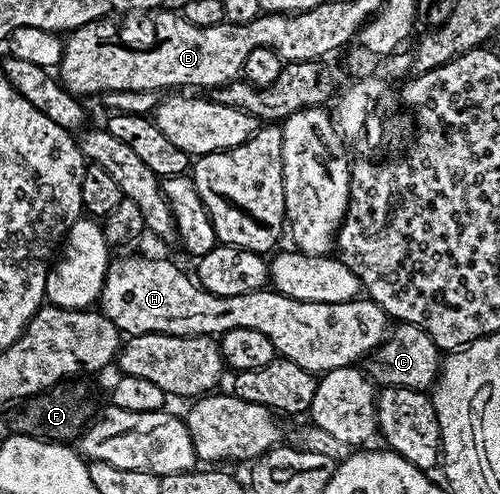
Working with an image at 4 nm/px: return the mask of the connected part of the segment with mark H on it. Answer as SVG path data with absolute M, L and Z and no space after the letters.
M118 257L106 268L106 278L100 290L100 312L116 326L119 334L163 333L185 337L214 337L232 331L236 327L249 327L260 331L272 342L275 354L287 357L296 367L321 375L333 369L345 369L369 358L374 350L386 340L392 319L369 299L355 299L344 303L308 303L286 297L272 287L248 291L244 295L212 295L203 289L193 276L190 277L178 265L162 257Z

